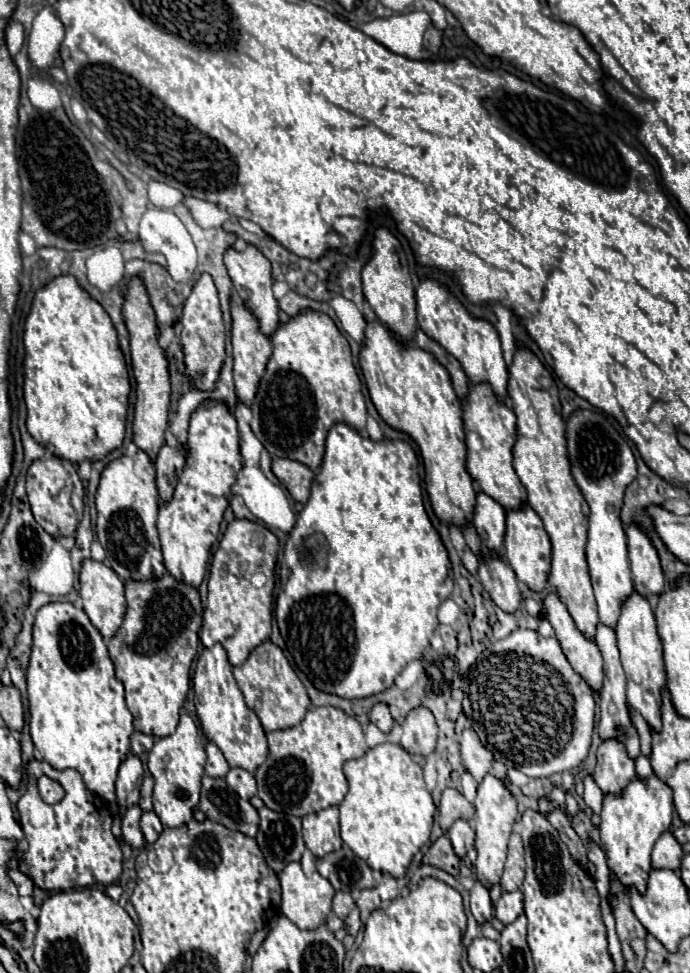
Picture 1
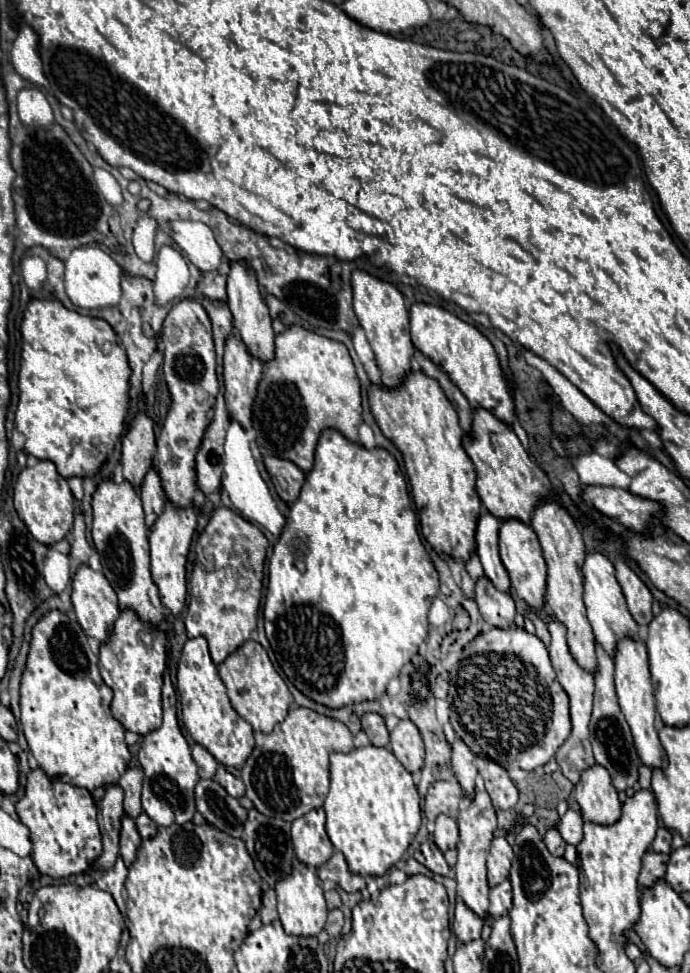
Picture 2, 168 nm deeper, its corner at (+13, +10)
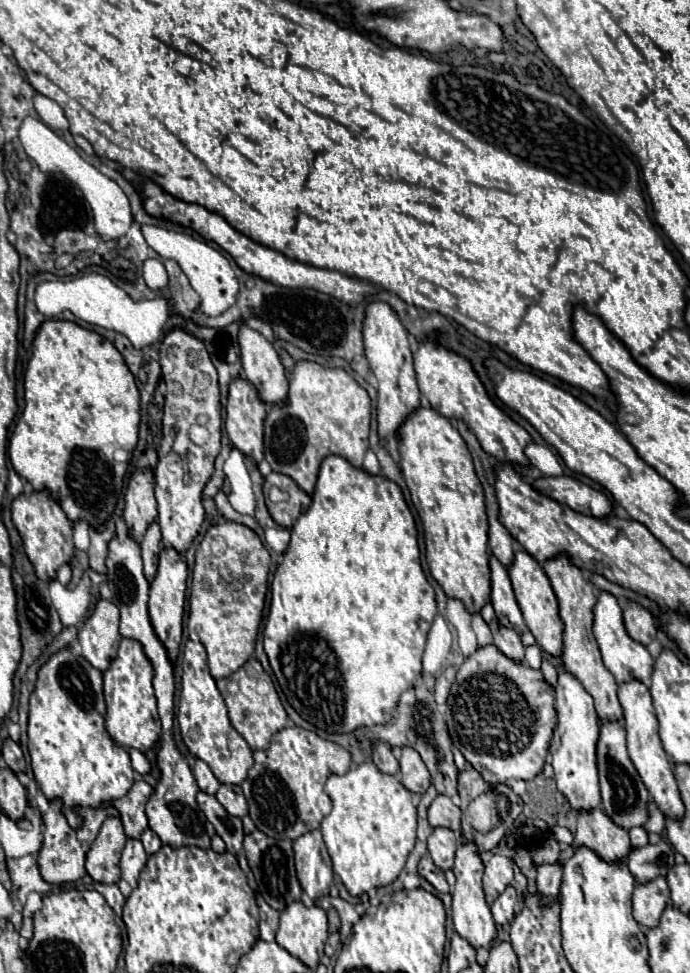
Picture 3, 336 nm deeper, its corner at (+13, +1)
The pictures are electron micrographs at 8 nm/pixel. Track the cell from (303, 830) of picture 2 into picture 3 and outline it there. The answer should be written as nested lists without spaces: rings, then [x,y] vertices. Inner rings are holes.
[[[313,829],[301,835],[299,839],[293,841],[293,849],[295,849],[297,879],[303,891],[311,899],[317,899],[319,895],[327,893],[335,881],[335,873],[321,831]]]

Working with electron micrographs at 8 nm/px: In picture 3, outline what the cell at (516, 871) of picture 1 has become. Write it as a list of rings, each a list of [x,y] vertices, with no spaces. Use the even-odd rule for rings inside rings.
[[[491,855],[491,859],[485,863],[485,877],[483,877],[483,889],[487,895],[487,903],[491,905],[499,893],[505,891],[507,885],[513,883],[513,861],[505,855]]]

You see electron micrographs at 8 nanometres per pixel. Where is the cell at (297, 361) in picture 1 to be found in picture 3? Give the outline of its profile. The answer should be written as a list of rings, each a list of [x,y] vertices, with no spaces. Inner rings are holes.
[[[297,361],[287,375],[289,379],[289,393],[285,403],[269,405],[265,417],[265,461],[271,465],[273,471],[289,475],[305,493],[313,493],[319,463],[327,455],[341,455],[351,465],[361,467],[365,451],[369,447],[369,419],[371,419],[371,399],[367,391],[343,369],[327,369],[319,363],[311,361]]]

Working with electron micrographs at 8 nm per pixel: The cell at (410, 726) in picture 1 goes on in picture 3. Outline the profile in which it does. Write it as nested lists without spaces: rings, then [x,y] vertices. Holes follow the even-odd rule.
[[[413,747],[401,749],[399,759],[399,771],[401,771],[401,783],[413,791],[413,793],[425,793],[431,785],[431,777],[427,775],[427,767],[423,767],[423,761],[419,759],[419,753]]]

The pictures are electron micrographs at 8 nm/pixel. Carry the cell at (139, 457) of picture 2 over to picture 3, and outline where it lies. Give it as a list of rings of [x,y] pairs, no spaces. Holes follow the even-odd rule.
[[[137,467],[127,483],[125,509],[123,509],[129,535],[139,541],[149,523],[157,521],[157,501],[153,497],[153,471],[151,467]]]

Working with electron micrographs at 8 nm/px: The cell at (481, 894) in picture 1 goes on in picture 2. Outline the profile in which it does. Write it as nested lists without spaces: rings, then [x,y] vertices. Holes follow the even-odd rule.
[[[457,902],[455,920],[453,920],[453,932],[457,936],[457,942],[469,944],[477,940],[481,936],[481,928],[483,928],[483,920],[475,918],[475,914],[471,914],[471,910],[463,906],[463,902]]]

